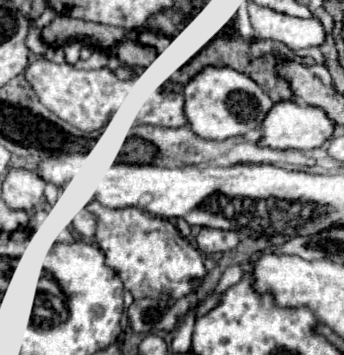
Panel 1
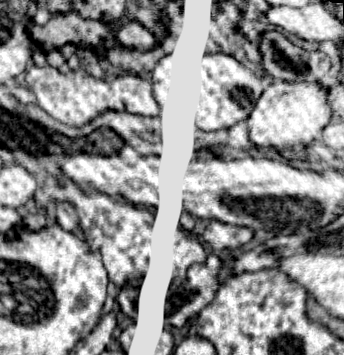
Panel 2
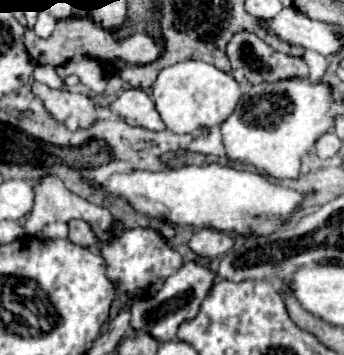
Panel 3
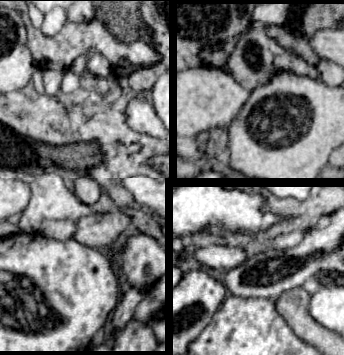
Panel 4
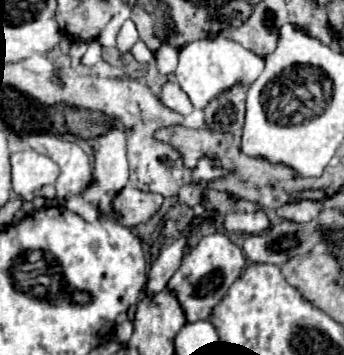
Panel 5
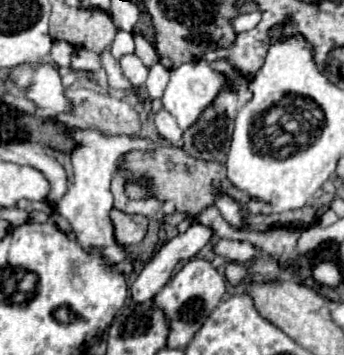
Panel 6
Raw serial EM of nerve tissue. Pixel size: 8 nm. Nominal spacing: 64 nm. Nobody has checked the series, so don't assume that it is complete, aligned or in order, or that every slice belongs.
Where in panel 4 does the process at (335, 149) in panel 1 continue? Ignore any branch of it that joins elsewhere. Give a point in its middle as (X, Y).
(343, 156)

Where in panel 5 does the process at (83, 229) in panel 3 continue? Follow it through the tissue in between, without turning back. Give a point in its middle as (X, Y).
(135, 208)

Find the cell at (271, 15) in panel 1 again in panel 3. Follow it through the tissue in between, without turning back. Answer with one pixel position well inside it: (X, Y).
(301, 30)

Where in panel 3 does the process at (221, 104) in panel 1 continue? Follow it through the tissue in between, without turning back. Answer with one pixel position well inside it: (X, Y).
(191, 95)

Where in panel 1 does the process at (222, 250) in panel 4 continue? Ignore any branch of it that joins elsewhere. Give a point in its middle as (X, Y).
(210, 240)

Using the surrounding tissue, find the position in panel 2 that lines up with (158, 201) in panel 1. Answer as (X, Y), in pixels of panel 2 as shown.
(136, 191)

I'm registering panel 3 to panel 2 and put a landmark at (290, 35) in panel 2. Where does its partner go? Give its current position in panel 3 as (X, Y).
(265, 44)

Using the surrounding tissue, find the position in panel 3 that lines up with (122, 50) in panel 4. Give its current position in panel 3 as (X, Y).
(118, 45)

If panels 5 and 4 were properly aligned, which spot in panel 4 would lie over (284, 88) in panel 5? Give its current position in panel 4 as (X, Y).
(266, 114)

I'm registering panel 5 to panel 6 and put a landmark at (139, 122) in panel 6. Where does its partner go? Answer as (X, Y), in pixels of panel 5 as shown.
(151, 101)

